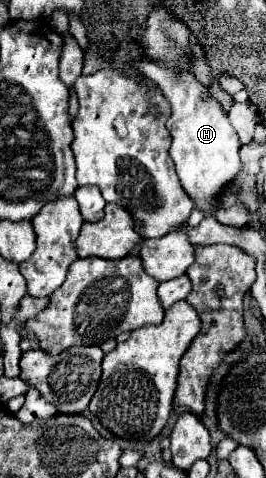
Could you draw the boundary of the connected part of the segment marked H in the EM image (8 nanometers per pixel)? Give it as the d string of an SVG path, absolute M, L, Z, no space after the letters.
M146 61L136 65L139 71L157 83L159 91L169 101L171 107L171 115L167 119L167 129L171 133L169 155L177 167L181 187L187 191L187 195L191 195L191 199L199 209L203 209L207 215L213 215L217 207L217 195L227 183L233 181L233 177L241 169L239 161L241 143L227 119L227 113L223 111L221 103L211 97L207 87L189 69L177 71L177 67L166 67Z

